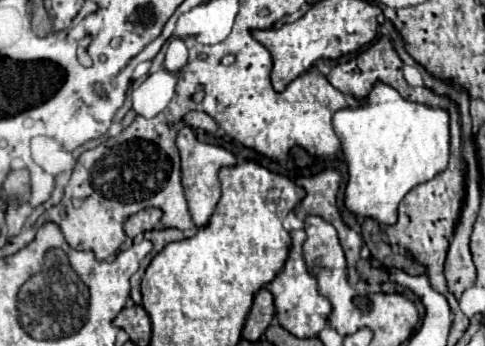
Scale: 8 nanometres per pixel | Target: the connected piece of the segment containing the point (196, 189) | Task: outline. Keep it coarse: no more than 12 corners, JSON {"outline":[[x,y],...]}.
{"outline":[[184,125],[176,139],[192,221],[208,223],[220,199],[220,167],[236,157],[196,141]]}

